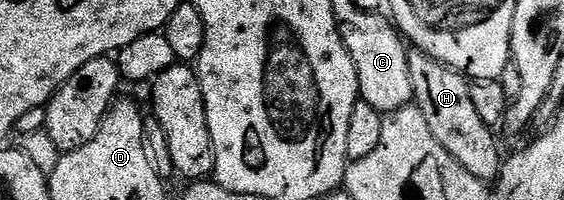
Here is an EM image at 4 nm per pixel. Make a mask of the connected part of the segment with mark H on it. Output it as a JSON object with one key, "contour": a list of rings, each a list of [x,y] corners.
{"contour":[[[411,51],[407,58],[415,92],[414,104],[418,105],[421,115],[425,115],[425,123],[429,123],[429,131],[433,131],[437,143],[441,143],[441,147],[445,147],[445,151],[449,151],[449,155],[469,171],[469,175],[484,183],[494,182],[501,168],[499,145],[495,142],[496,130],[481,123],[481,115],[477,115],[473,108],[473,99],[469,99],[471,81],[424,53]]]}

